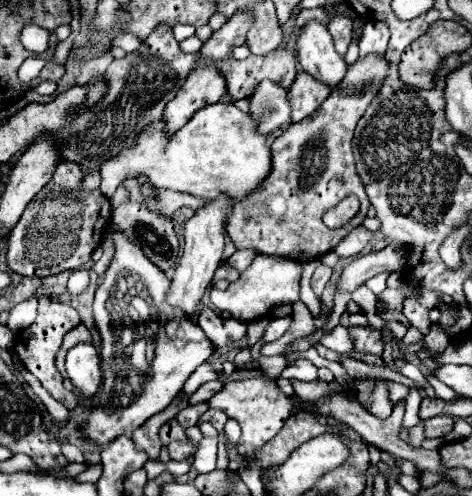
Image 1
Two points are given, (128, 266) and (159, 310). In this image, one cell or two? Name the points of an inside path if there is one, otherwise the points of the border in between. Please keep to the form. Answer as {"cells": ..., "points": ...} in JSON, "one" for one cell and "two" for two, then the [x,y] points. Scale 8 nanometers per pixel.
{"cells":"one","points":[[149,276]]}

